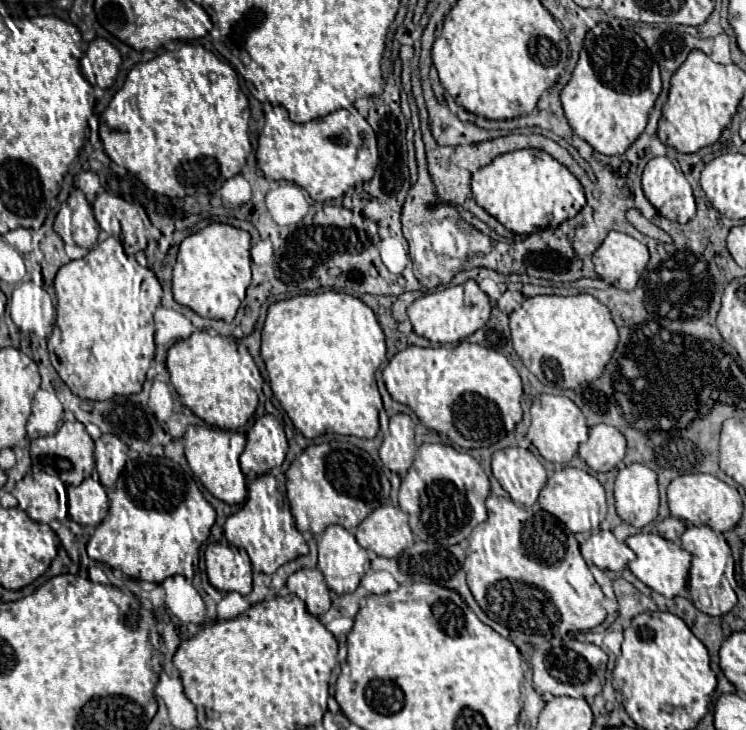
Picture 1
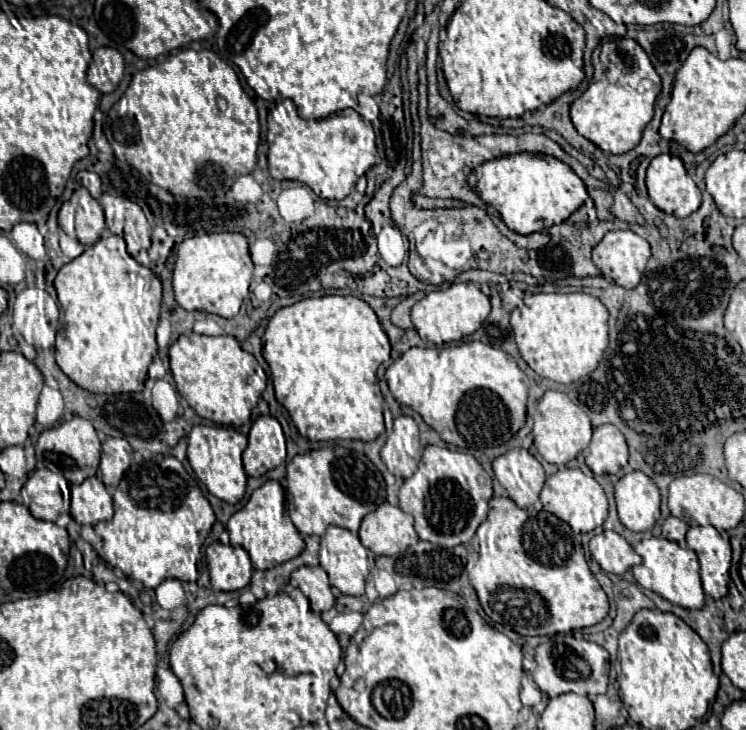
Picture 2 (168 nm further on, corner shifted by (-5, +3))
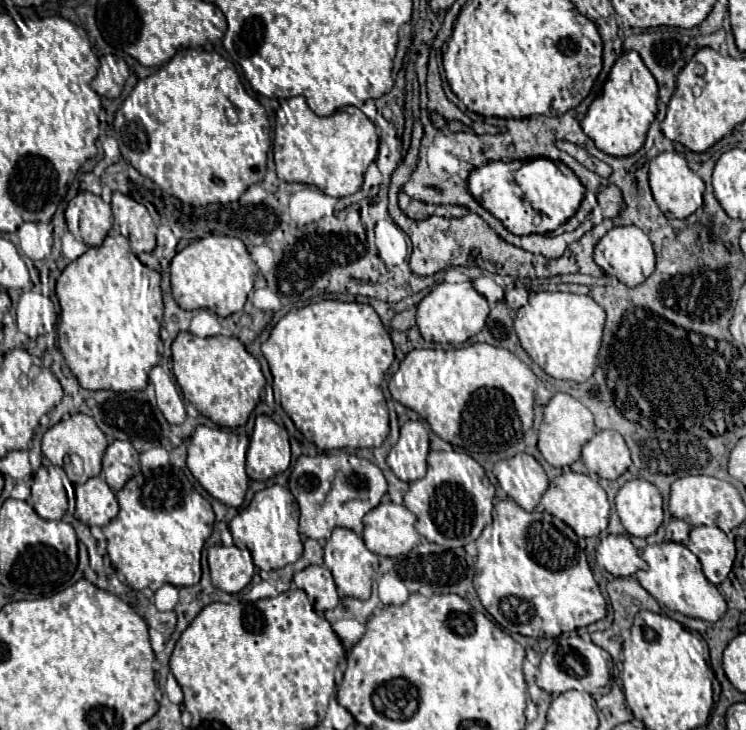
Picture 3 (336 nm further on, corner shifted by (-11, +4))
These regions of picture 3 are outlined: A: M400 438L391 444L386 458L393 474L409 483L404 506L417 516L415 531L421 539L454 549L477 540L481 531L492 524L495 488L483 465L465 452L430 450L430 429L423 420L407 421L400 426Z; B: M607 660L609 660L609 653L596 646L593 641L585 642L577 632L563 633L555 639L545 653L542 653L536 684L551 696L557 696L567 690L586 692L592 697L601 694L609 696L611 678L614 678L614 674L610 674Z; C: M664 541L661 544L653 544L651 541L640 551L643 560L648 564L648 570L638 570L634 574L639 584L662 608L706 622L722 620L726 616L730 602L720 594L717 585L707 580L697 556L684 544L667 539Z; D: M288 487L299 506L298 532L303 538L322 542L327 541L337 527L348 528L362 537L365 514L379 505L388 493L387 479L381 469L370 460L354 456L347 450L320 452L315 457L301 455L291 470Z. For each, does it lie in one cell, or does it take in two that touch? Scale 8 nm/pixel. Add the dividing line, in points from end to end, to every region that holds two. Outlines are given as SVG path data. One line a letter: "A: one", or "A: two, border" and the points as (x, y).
A: two, border (430, 450), (426, 456), (424, 476), (409, 483)
B: one
C: one
D: one

